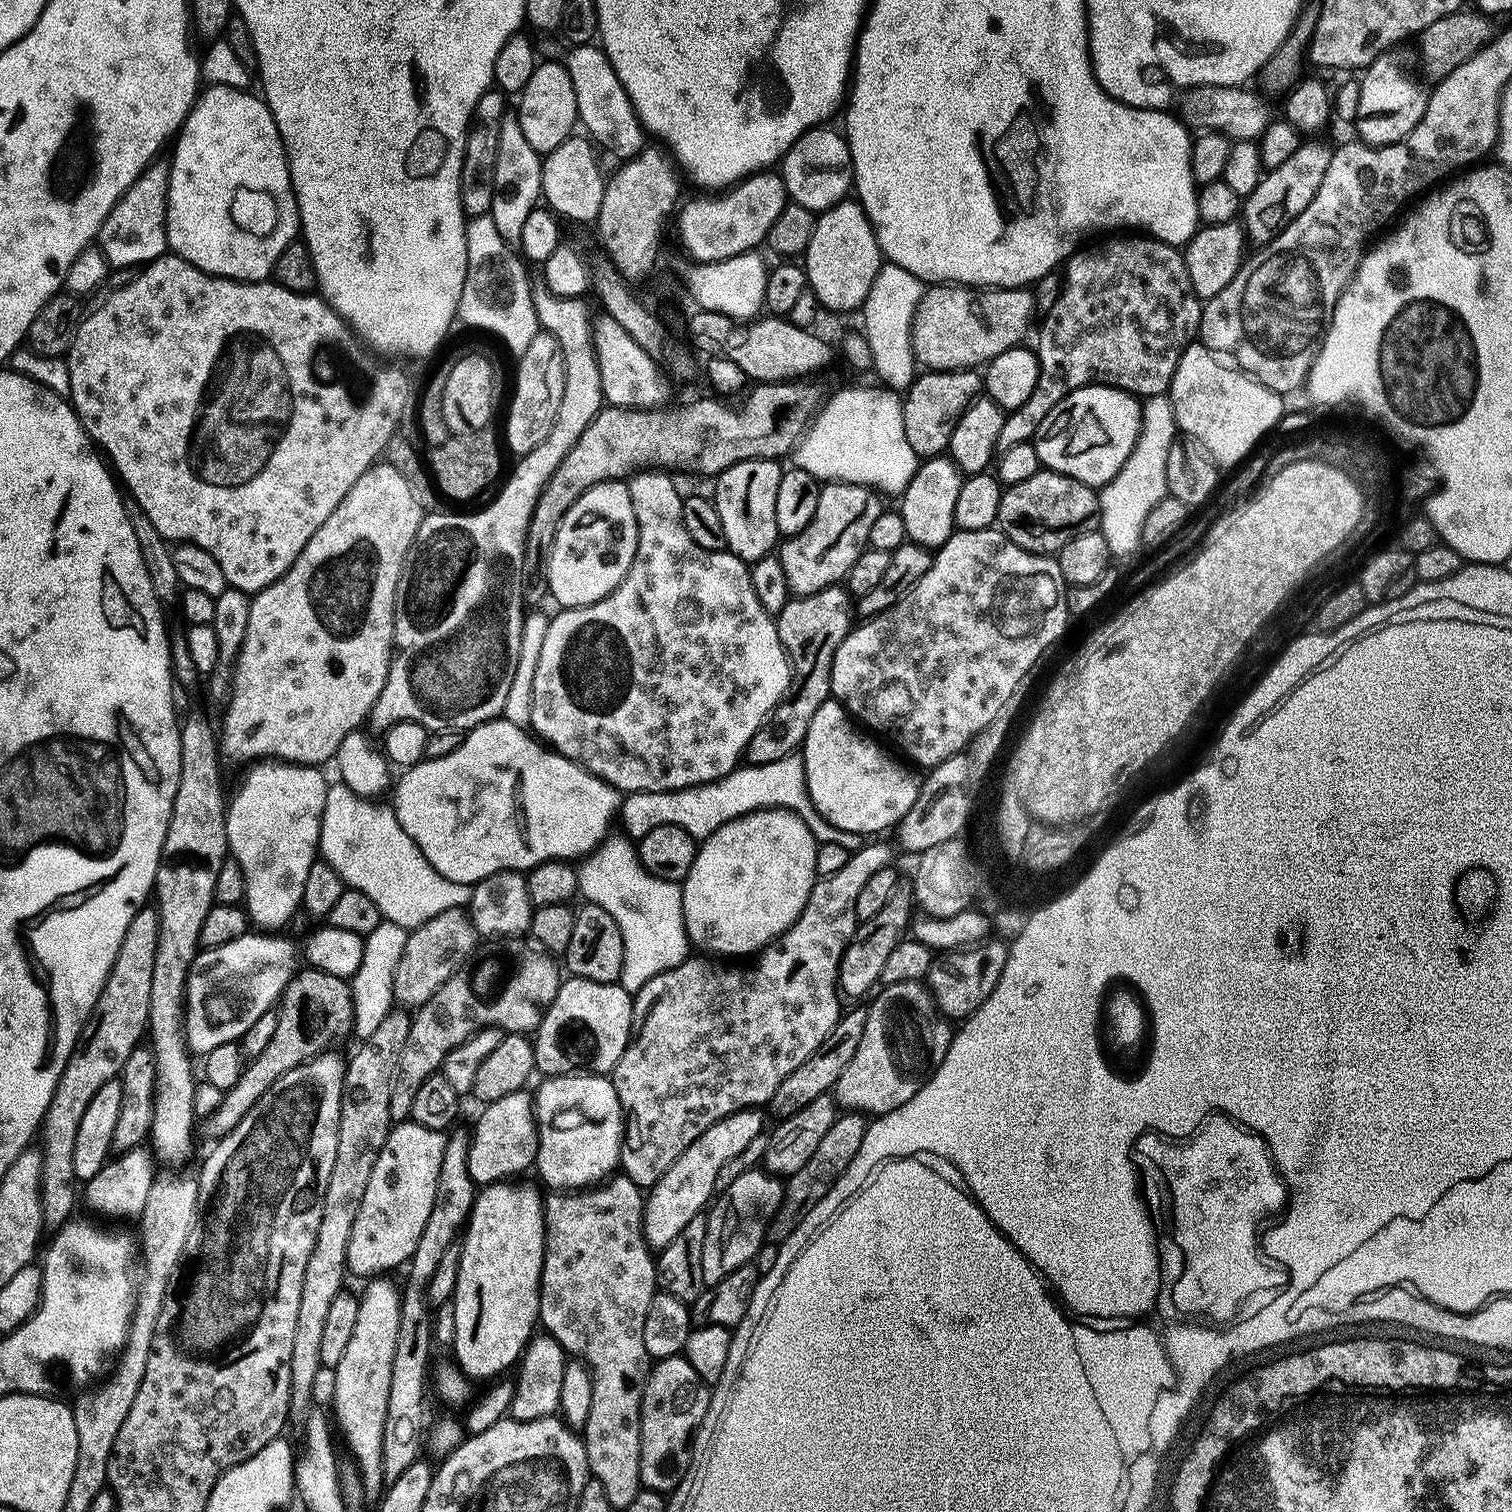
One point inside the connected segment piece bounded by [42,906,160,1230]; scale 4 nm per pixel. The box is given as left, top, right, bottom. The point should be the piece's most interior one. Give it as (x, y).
(120, 1018)

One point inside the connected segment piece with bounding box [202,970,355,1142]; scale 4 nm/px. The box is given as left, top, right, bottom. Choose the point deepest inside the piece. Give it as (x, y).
(317, 1011)

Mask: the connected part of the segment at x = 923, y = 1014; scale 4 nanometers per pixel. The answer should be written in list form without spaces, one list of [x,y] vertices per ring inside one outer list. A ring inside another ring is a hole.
[[[923,983],[890,984],[883,990],[885,992],[868,1008],[862,1046],[858,1046],[854,1062],[846,1066],[846,1074],[842,1074],[834,1089],[834,1099],[841,1109],[863,1113],[868,1118],[879,1118],[906,1106],[906,1102],[918,1094],[920,1086],[936,1073],[938,1066],[946,1062],[954,1037],[953,1021],[943,1015],[935,997]]]

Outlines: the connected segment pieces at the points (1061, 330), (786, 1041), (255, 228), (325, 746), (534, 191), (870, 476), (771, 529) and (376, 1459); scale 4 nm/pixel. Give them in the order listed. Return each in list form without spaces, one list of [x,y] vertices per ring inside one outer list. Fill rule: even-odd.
[[[1128,234],[1125,240],[1112,240],[1109,244],[1104,244],[1101,248],[1094,249],[1092,253],[1083,252],[1081,251],[1067,261],[1066,269],[1068,268],[1068,272],[1066,271],[1066,275],[1063,277],[1064,289],[1061,292],[1061,297],[1058,298],[1057,305],[1043,317],[1044,325],[1040,328],[1040,348],[1038,347],[1040,358],[1038,386],[1034,390],[1034,394],[1030,394],[1030,402],[1026,402],[1026,406],[1022,406],[1018,411],[1008,416],[1006,426],[1002,426],[1002,435],[998,438],[997,453],[1003,454],[1008,450],[1014,449],[1014,446],[1022,446],[1035,441],[1036,432],[1054,408],[1066,399],[1068,395],[1072,395],[1075,391],[1083,388],[1092,385],[1112,387],[1119,391],[1128,392],[1137,398],[1165,395],[1174,382],[1174,374],[1178,370],[1178,362],[1182,362],[1182,354],[1191,344],[1197,343],[1202,314],[1204,313],[1204,304],[1200,297],[1196,295],[1194,286],[1190,282],[1190,270],[1186,266],[1184,252],[1181,249],[1171,248],[1170,245],[1163,244],[1161,240],[1154,240],[1147,234]]]
[[[880,842],[865,843],[861,852],[851,853],[846,866],[843,866],[842,870],[833,876],[817,879],[814,890],[810,894],[810,902],[806,906],[806,910],[802,910],[796,925],[786,935],[781,936],[777,943],[759,953],[755,957],[754,963],[756,965],[753,968],[716,969],[717,961],[715,959],[700,958],[704,960],[696,960],[696,958],[689,958],[682,966],[678,966],[666,974],[658,974],[658,978],[646,982],[646,986],[642,986],[642,990],[635,993],[634,1000],[637,1005],[656,1005],[649,1010],[648,1017],[641,1024],[639,1021],[635,1025],[634,1035],[632,1041],[628,1043],[626,1054],[622,1058],[622,1062],[618,1062],[616,1071],[612,1073],[610,1079],[612,1085],[616,1088],[620,1104],[624,1107],[626,1117],[622,1172],[623,1175],[629,1176],[641,1190],[655,1188],[658,1181],[674,1166],[674,1162],[678,1162],[678,1158],[682,1158],[682,1154],[686,1154],[686,1150],[690,1150],[690,1146],[694,1146],[694,1142],[698,1142],[698,1138],[702,1138],[702,1134],[706,1134],[706,1130],[710,1130],[710,1126],[718,1126],[718,1122],[722,1122],[739,1112],[747,1112],[759,1109],[761,1106],[771,1105],[774,1094],[778,1094],[778,1086],[782,1086],[782,1082],[786,1082],[786,1078],[790,1078],[790,1074],[794,1074],[794,1070],[798,1070],[798,1066],[802,1066],[802,1062],[806,1062],[806,1058],[810,1058],[810,1054],[814,1054],[818,1050],[818,1046],[822,1046],[822,1042],[826,1042],[826,1038],[830,1038],[834,1026],[838,1026],[842,1015],[839,972],[844,952],[851,940],[855,938],[858,927],[856,903],[862,894],[862,890],[866,890],[866,882],[870,882],[870,878],[874,878],[874,874],[893,867],[894,864],[891,846],[876,843]]]
[[[208,86],[200,93],[199,100],[192,107],[186,118],[184,127],[180,129],[175,141],[176,153],[170,159],[172,177],[170,178],[170,194],[168,195],[168,247],[175,255],[186,262],[198,266],[211,276],[220,276],[224,280],[241,280],[243,284],[259,284],[267,281],[276,271],[278,258],[282,258],[282,250],[286,250],[297,239],[300,227],[300,207],[296,204],[296,191],[292,185],[292,175],[288,165],[288,155],[282,142],[282,134],[278,130],[278,122],[274,122],[274,114],[267,103],[259,95],[252,96],[251,91],[239,92],[226,86],[217,88]]]
[[[387,462],[377,463],[346,494],[342,506],[330,514],[326,526],[310,538],[306,550],[294,562],[294,566],[274,586],[255,593],[251,597],[250,626],[247,627],[245,644],[236,660],[235,675],[232,677],[230,695],[224,712],[224,733],[219,733],[219,746],[225,761],[233,760],[236,764],[251,765],[253,762],[283,762],[286,764],[302,764],[306,768],[331,765],[339,754],[339,747],[349,737],[351,732],[361,731],[369,723],[378,698],[382,698],[382,690],[386,690],[386,678],[390,674],[392,653],[396,650],[396,599],[398,586],[404,569],[412,555],[412,547],[416,541],[418,530],[426,515],[425,505],[421,504],[419,496]]]
[[[519,115],[504,116],[498,134],[498,170],[494,170],[494,206],[491,218],[494,220],[499,234],[508,245],[520,245],[530,214],[534,214],[534,210],[541,207],[544,194],[543,173],[543,159],[536,153],[534,146],[530,146],[530,141],[526,139]]]
[[[848,388],[845,390],[845,392],[838,393],[837,396],[833,398],[833,400],[831,397],[831,399],[829,399],[827,403],[823,405],[822,411],[819,413],[819,415],[817,415],[816,419],[812,421],[812,426],[811,428],[808,429],[807,435],[805,435],[803,440],[801,440],[800,445],[796,447],[796,450],[794,453],[795,467],[801,468],[802,470],[806,470],[806,474],[810,474],[811,476],[814,477],[814,479],[819,480],[821,482],[835,482],[838,484],[856,484],[858,487],[864,487],[869,490],[875,490],[877,493],[880,493],[880,494],[885,494],[884,492],[889,492],[889,494],[892,496],[895,496],[895,498],[903,494],[907,490],[907,488],[910,486],[911,480],[915,478],[915,474],[917,471],[919,471],[922,465],[922,461],[919,456],[916,456],[914,454],[914,450],[910,447],[910,441],[908,441],[906,438],[906,422],[904,421],[904,405],[902,403],[901,397],[897,395],[896,392],[891,390],[881,390],[881,391],[882,392],[863,392],[863,390],[860,388]]]
[[[751,460],[726,470],[715,481],[714,503],[726,529],[728,551],[751,566],[777,551],[782,537],[778,530],[778,486],[785,469],[774,460]]]
[[[376,1278],[360,1296],[358,1326],[350,1338],[350,1346],[342,1357],[340,1365],[334,1369],[336,1376],[336,1404],[340,1407],[340,1416],[344,1419],[344,1428],[348,1431],[348,1444],[352,1447],[352,1456],[364,1475],[364,1484],[370,1491],[376,1492],[385,1487],[382,1470],[382,1438],[386,1434],[386,1410],[390,1410],[390,1381],[394,1379],[394,1353],[398,1350],[398,1334],[402,1326],[402,1288],[392,1278]]]

